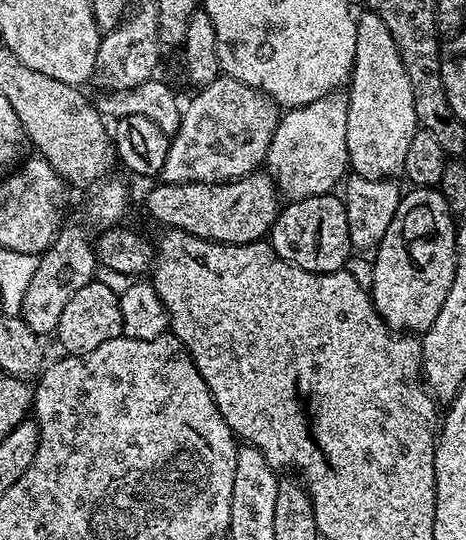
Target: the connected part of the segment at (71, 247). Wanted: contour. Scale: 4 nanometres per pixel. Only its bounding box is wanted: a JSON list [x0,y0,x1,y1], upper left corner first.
[20,224,98,338]

